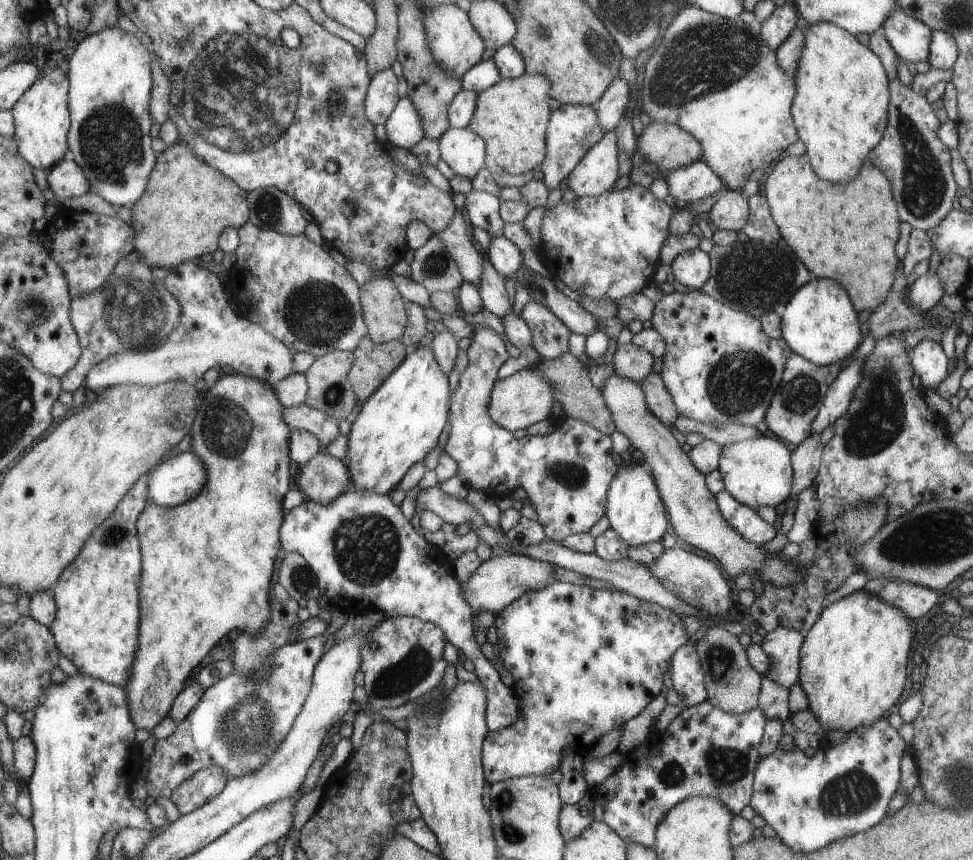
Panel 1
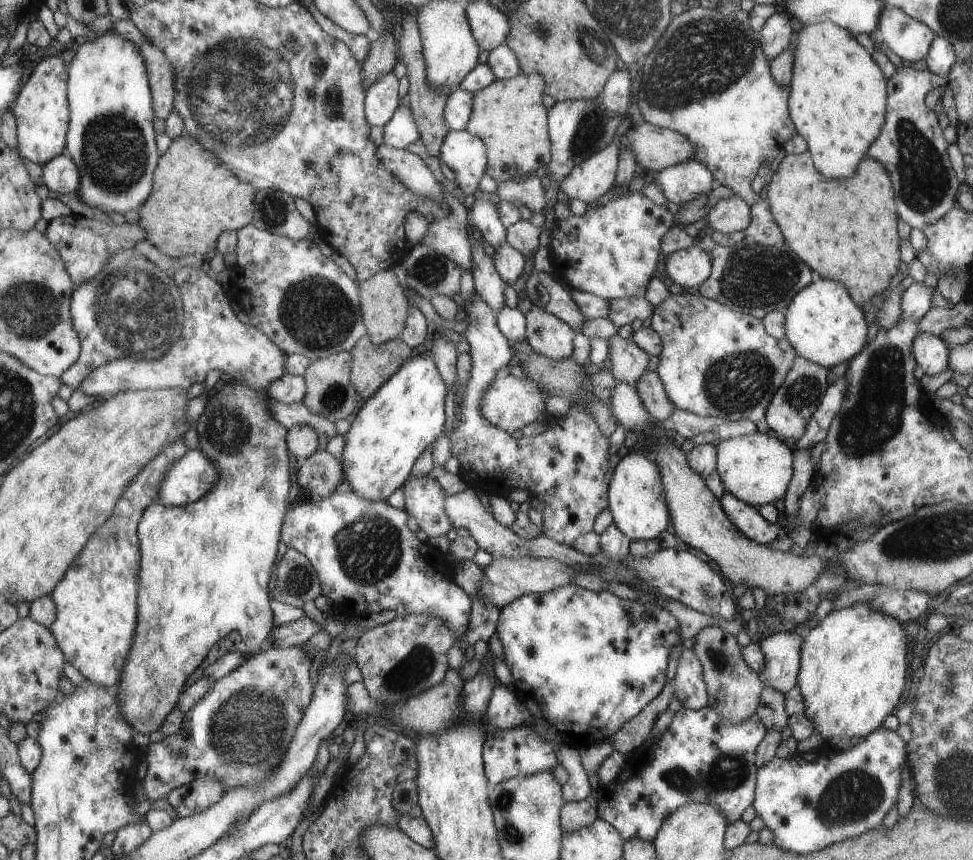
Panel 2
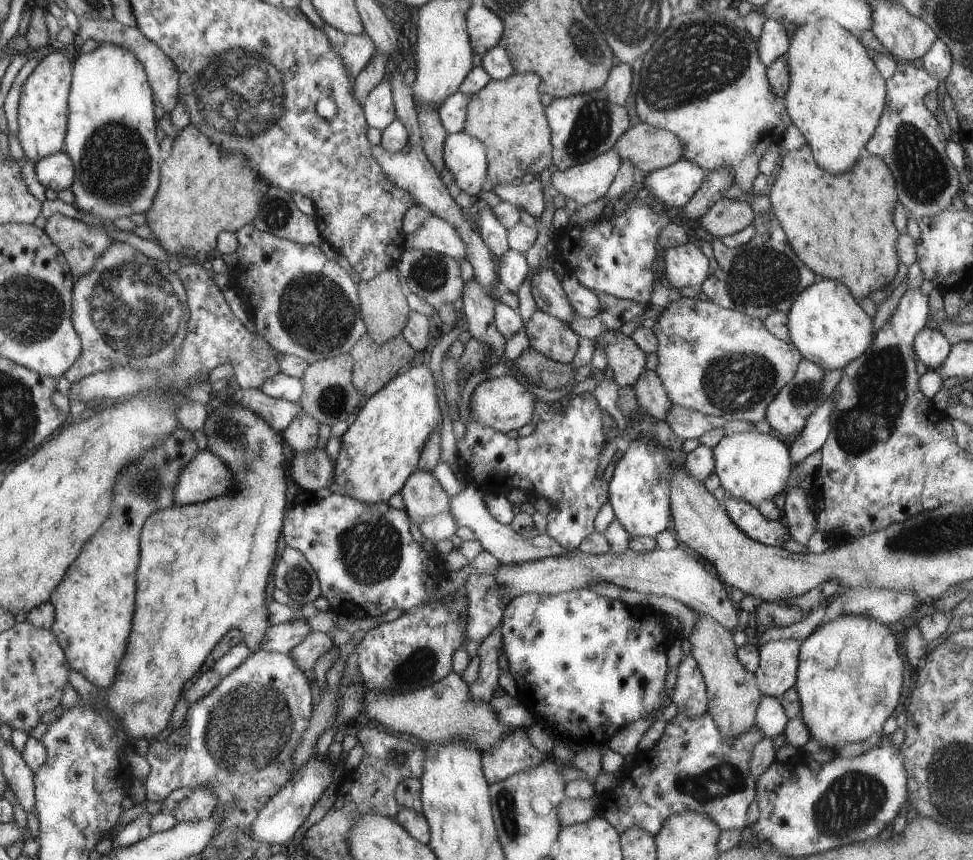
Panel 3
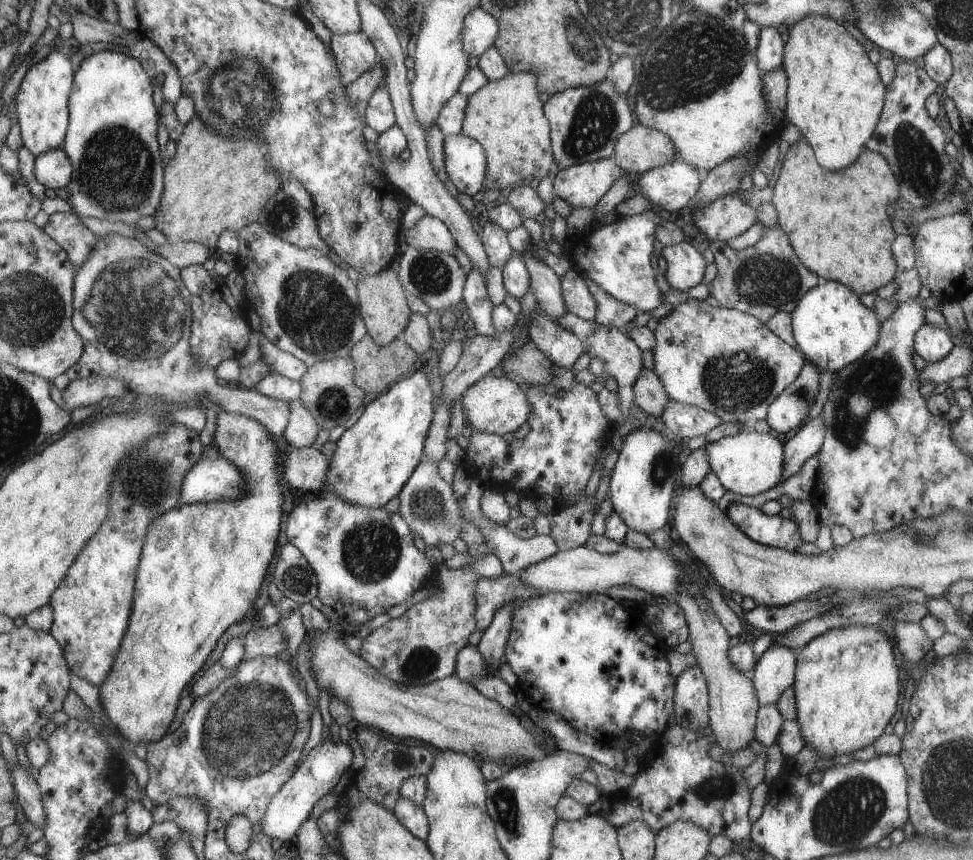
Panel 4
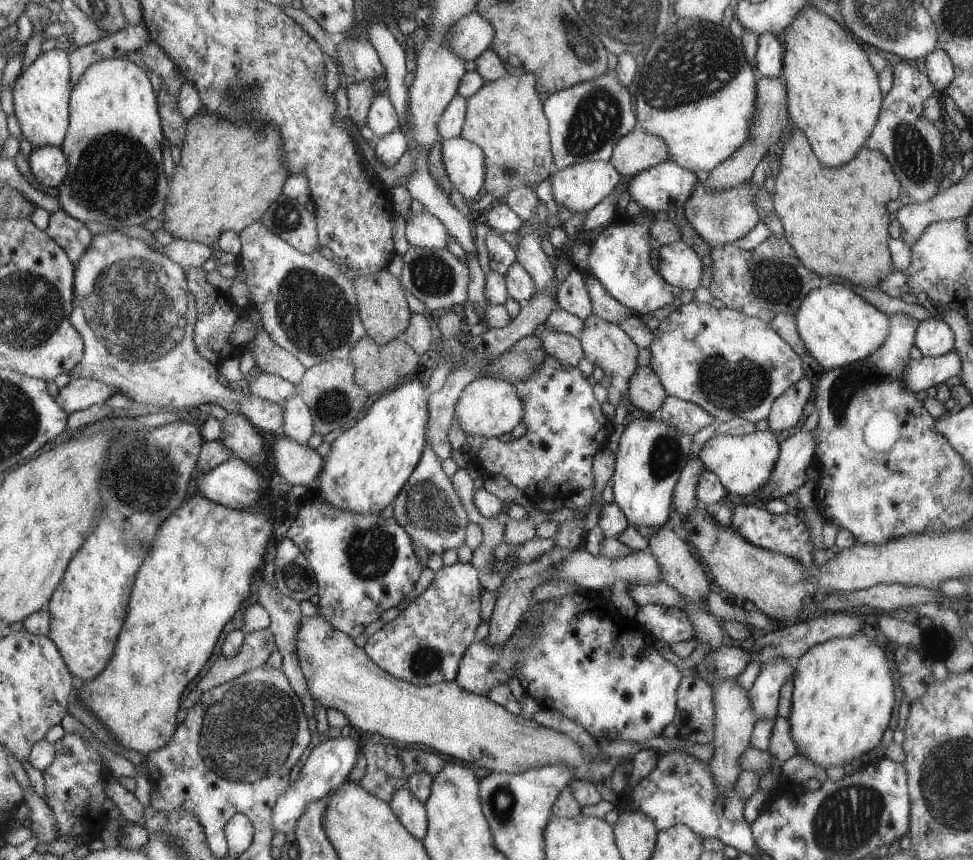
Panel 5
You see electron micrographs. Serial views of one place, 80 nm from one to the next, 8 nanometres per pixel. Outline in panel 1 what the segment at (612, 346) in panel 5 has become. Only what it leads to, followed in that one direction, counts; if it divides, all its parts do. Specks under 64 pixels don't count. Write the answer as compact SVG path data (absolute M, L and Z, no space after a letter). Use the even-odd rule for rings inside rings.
M630 342L617 345L613 356L613 369L616 374L632 382L643 382L651 373L653 356L647 350Z

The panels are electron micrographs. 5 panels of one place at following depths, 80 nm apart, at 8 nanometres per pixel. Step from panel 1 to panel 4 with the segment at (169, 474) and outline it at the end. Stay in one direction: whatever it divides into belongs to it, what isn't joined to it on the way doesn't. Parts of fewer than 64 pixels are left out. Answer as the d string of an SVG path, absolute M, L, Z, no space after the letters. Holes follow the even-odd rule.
M202 457L181 480L181 504L235 500L245 489L243 478L231 462Z

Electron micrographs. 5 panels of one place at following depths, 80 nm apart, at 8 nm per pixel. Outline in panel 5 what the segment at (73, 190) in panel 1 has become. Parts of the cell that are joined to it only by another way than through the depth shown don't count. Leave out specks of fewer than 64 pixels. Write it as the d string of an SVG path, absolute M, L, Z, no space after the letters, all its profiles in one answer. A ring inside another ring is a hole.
M61 147L33 149L29 163L32 175L44 187L60 188L70 170L68 156Z

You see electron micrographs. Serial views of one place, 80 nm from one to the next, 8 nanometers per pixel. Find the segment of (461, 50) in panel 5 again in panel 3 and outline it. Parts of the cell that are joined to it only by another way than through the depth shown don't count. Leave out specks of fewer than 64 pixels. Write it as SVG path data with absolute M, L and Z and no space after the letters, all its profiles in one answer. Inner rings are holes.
M477 2L467 11L467 30L472 50L483 55L499 42L503 34L503 24L493 10Z

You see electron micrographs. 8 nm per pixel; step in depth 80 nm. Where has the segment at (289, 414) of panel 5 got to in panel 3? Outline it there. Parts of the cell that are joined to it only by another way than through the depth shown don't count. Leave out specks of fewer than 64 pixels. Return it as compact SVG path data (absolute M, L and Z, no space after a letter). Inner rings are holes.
M304 413L292 419L291 424L282 431L285 444L292 454L307 452L316 446L319 426L311 416Z

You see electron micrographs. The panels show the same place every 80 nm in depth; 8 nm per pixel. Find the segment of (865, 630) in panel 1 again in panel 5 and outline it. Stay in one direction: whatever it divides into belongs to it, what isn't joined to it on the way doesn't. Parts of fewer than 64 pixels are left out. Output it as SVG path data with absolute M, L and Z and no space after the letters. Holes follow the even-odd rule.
M856 631L849 636L829 638L825 642L819 642L793 662L789 734L793 738L793 744L797 746L796 754L802 754L807 760L823 769L828 766L841 767L841 764L849 760L859 761L862 754L872 751L881 740L883 730L887 728L895 702L893 680L889 674L885 652L875 642L869 642L865 636L853 636L853 634L861 633Z

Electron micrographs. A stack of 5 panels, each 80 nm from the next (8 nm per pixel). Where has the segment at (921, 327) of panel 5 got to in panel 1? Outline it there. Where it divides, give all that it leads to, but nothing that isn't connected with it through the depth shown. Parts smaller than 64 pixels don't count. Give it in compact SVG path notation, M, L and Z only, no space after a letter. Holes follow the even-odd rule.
M924 340L909 350L913 370L921 381L921 388L934 390L945 380L947 356L939 343Z

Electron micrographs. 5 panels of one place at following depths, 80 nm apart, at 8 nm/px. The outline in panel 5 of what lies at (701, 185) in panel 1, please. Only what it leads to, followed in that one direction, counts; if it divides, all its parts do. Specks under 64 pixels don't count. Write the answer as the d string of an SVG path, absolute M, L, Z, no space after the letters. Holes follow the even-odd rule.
M667 160L643 170L630 179L627 192L629 193L629 199L636 202L649 215L659 211L671 213L684 206L688 198L692 196L693 189L697 184L697 178L691 170L681 168L676 163Z

